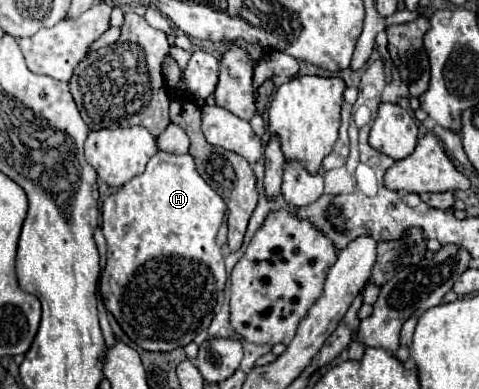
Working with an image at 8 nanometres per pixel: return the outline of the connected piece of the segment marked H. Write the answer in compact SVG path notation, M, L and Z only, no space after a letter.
M154 154L146 170L110 194L102 204L102 232L108 242L108 264L100 292L108 312L132 342L150 352L170 352L194 340L208 314L214 314L218 294L226 284L226 270L216 234L226 216L226 202L196 172L190 154Z

